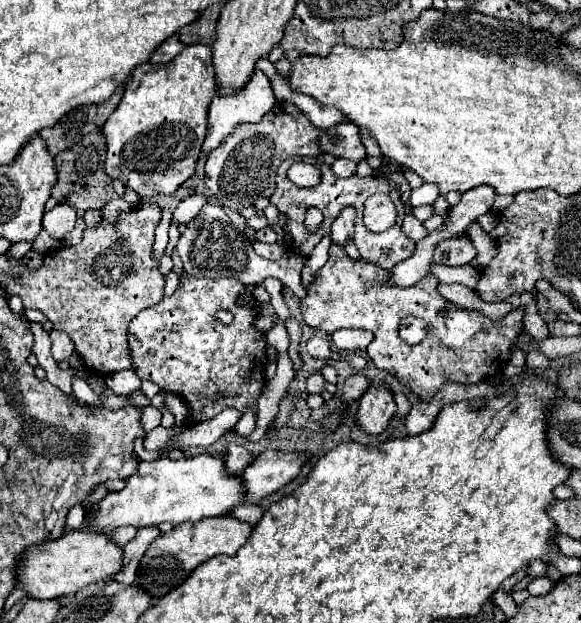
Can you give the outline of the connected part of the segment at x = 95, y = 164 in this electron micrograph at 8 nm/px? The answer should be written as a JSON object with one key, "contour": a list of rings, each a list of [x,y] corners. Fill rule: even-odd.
{"contour":[[[93,130],[91,134],[83,136],[81,142],[77,142],[71,150],[65,150],[65,152],[59,152],[55,156],[55,166],[57,166],[57,184],[53,186],[51,190],[51,196],[57,200],[57,202],[63,202],[63,204],[69,204],[75,208],[77,212],[77,224],[75,228],[71,230],[71,234],[65,236],[65,242],[67,244],[77,244],[81,242],[83,238],[83,228],[85,228],[85,222],[83,222],[83,214],[91,208],[99,210],[103,208],[109,200],[113,198],[121,198],[123,192],[125,192],[125,186],[119,182],[119,180],[113,180],[109,178],[105,172],[103,172],[103,162],[107,158],[107,150],[105,150],[105,138],[103,138],[103,132],[101,130]]]}

